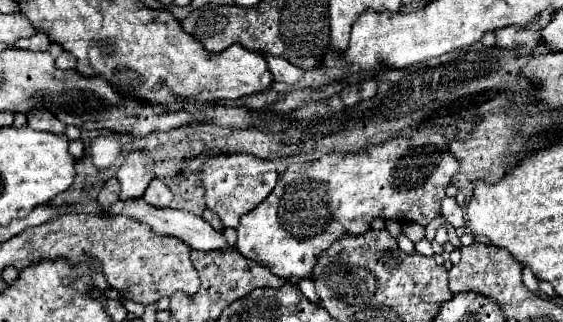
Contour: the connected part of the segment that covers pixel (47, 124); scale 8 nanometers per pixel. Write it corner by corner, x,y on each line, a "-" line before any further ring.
33,110
29,116
29,128
33,130
43,130
43,132
53,132
53,134
65,134
65,124
59,122
49,110

